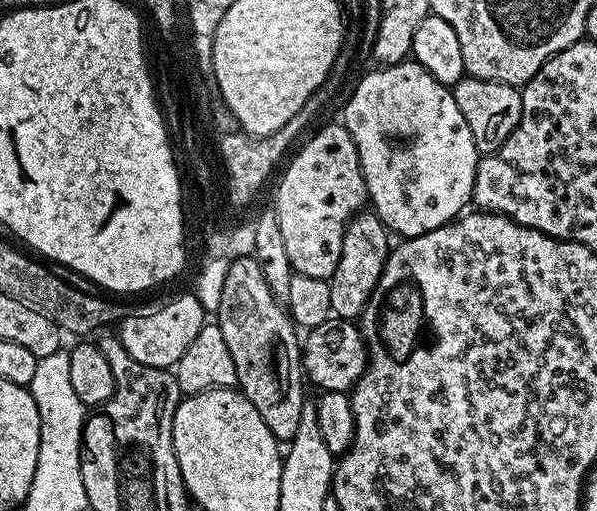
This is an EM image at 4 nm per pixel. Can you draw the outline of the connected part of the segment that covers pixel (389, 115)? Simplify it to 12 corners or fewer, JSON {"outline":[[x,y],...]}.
{"outline":[[419,62],[379,66],[341,122],[373,212],[416,238],[468,209],[481,155]]}

